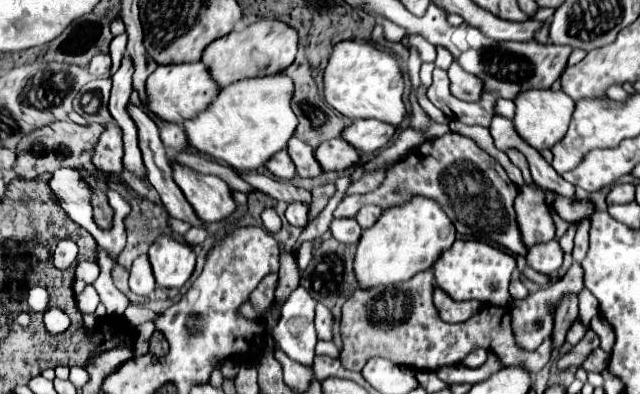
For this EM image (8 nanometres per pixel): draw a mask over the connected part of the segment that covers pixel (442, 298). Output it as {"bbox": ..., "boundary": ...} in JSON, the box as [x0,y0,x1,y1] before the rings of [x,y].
{"bbox":[434,290,480,322],"boundary":[[[434,290],[434,306],[444,322],[464,322],[480,310],[480,302],[458,302],[450,298],[444,290]]]}

